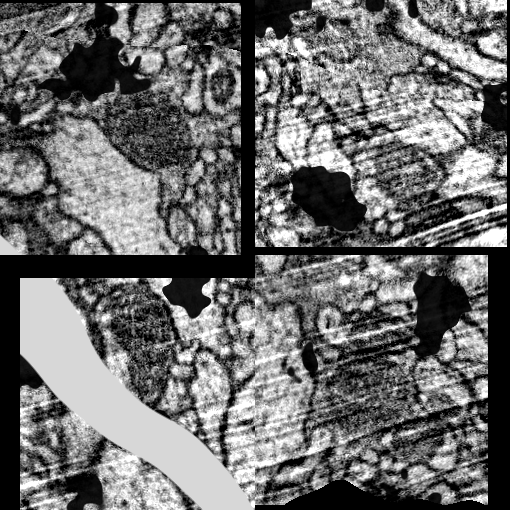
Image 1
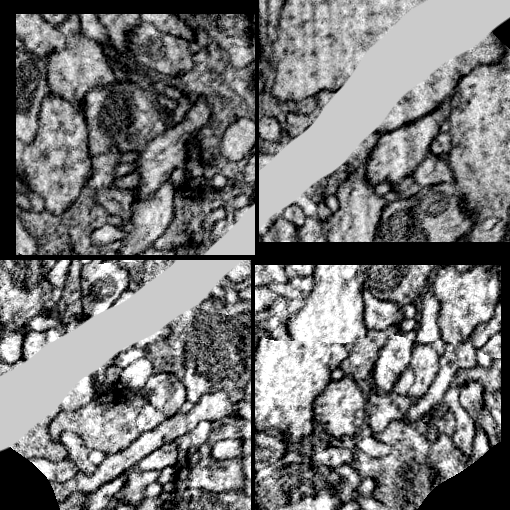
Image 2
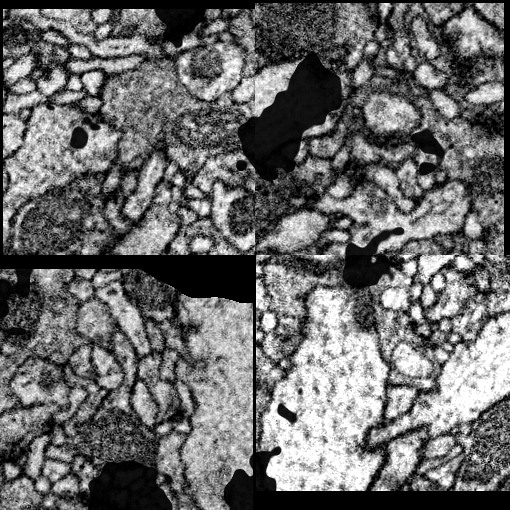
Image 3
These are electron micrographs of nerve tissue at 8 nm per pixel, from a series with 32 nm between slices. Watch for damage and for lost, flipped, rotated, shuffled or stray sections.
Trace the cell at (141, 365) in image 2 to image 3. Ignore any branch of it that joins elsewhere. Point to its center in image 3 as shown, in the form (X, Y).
(54, 471)

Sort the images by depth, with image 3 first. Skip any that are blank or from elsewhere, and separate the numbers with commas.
3, 1, 2

